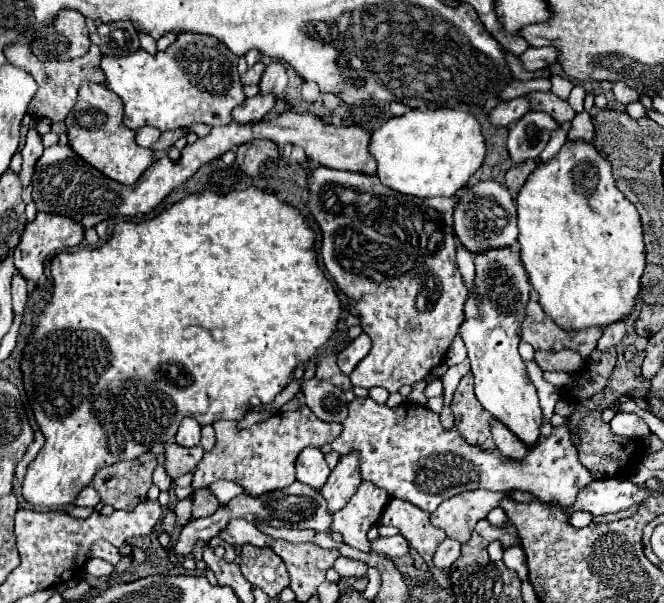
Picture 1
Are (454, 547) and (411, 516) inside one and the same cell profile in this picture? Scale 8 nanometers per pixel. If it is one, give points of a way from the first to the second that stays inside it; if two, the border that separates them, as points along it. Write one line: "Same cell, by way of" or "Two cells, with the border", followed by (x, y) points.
Two cells, with the border (442, 572), (433, 565), (433, 555), (438, 546), (447, 537)

